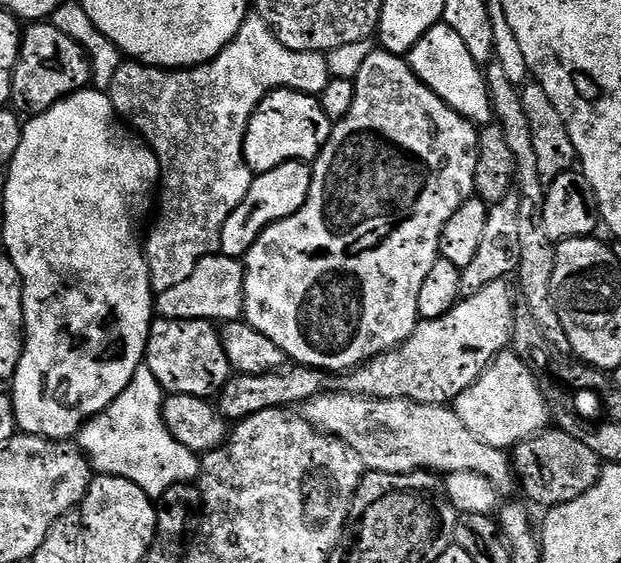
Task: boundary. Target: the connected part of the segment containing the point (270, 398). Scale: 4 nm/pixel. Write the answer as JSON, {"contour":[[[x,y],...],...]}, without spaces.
{"contour":[[[506,280],[489,283],[481,291],[464,296],[445,315],[428,321],[420,320],[418,327],[396,349],[388,353],[378,353],[363,364],[342,373],[328,373],[326,369],[314,369],[308,365],[288,364],[275,373],[265,375],[245,375],[240,373],[217,394],[217,410],[227,423],[238,423],[249,415],[260,413],[266,409],[282,409],[297,407],[303,402],[313,399],[322,393],[348,393],[354,397],[372,397],[373,399],[401,399],[416,401],[422,405],[450,406],[470,385],[489,368],[497,354],[504,352],[511,343],[511,328],[515,322],[516,298],[511,298],[511,289]]]}

